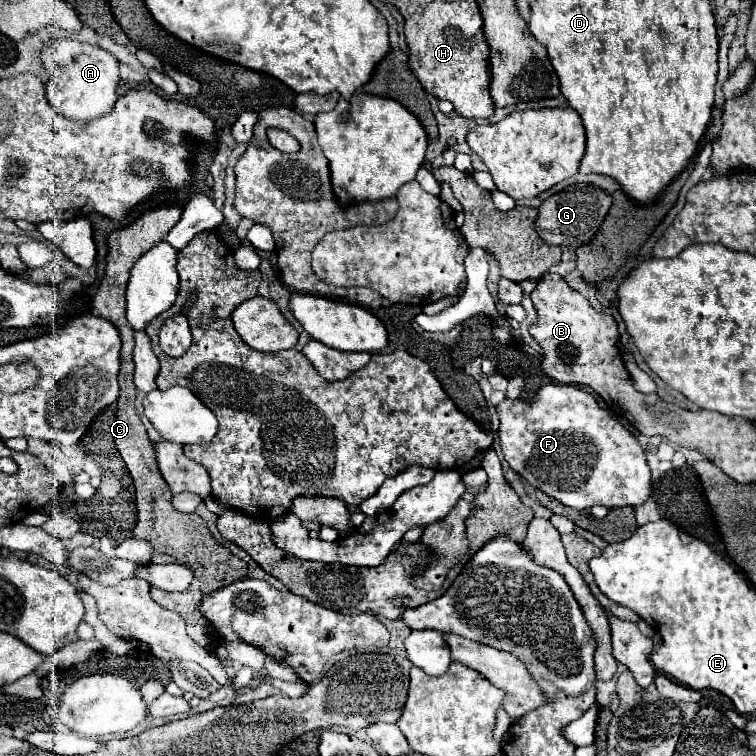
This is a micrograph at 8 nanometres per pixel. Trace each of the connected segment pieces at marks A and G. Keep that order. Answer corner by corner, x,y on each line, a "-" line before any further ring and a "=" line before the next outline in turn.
49,39
45,41
41,55
43,65
51,73
51,77
47,79
47,99
59,115
63,115
65,119
87,123
113,109
121,77
119,61
109,51
81,41
=
571,185
571,189
565,189
557,195
551,195
545,199
539,207
539,217
535,221
535,231
537,235
549,243
549,245
559,245
559,247
581,247
589,243
599,225
603,223
607,211
611,207
611,197
595,187
579,187
577,189

